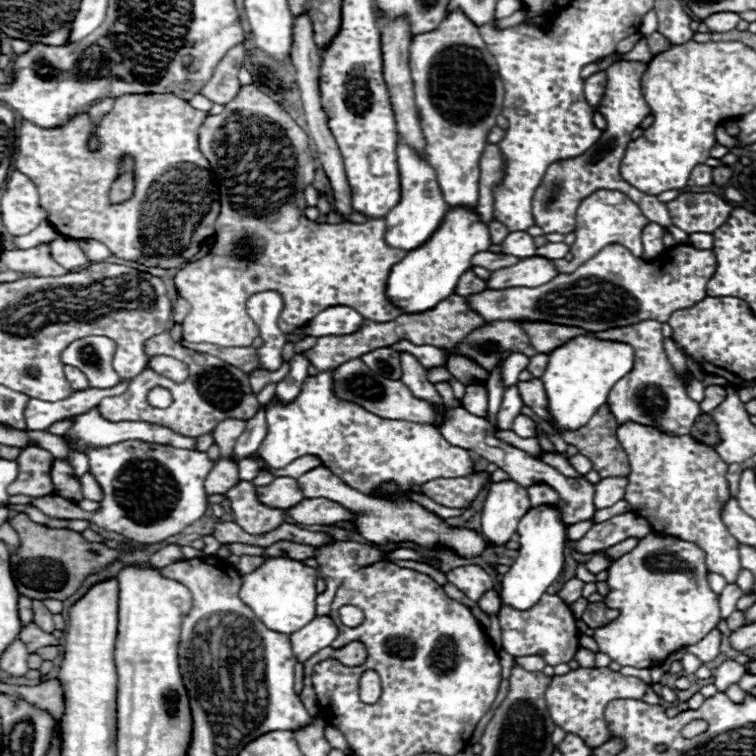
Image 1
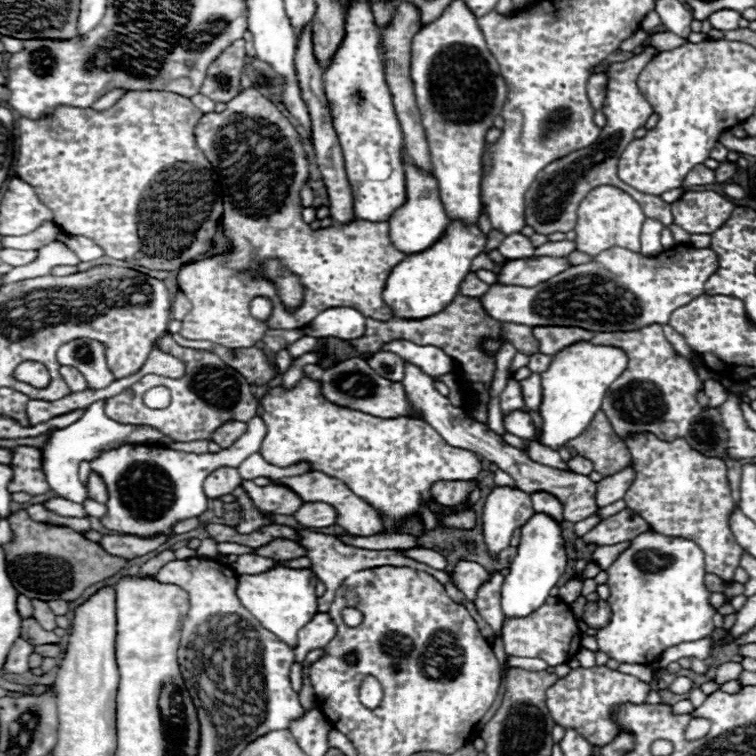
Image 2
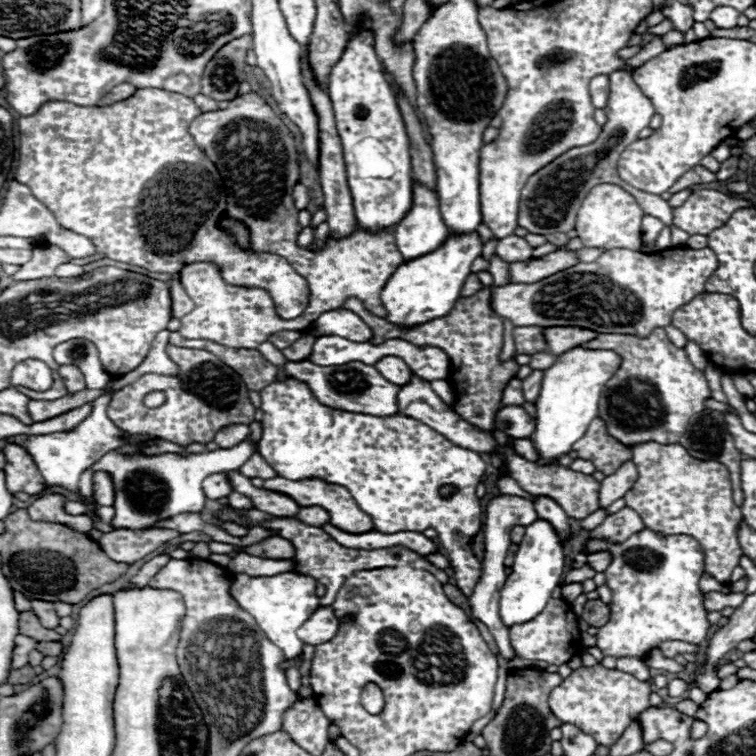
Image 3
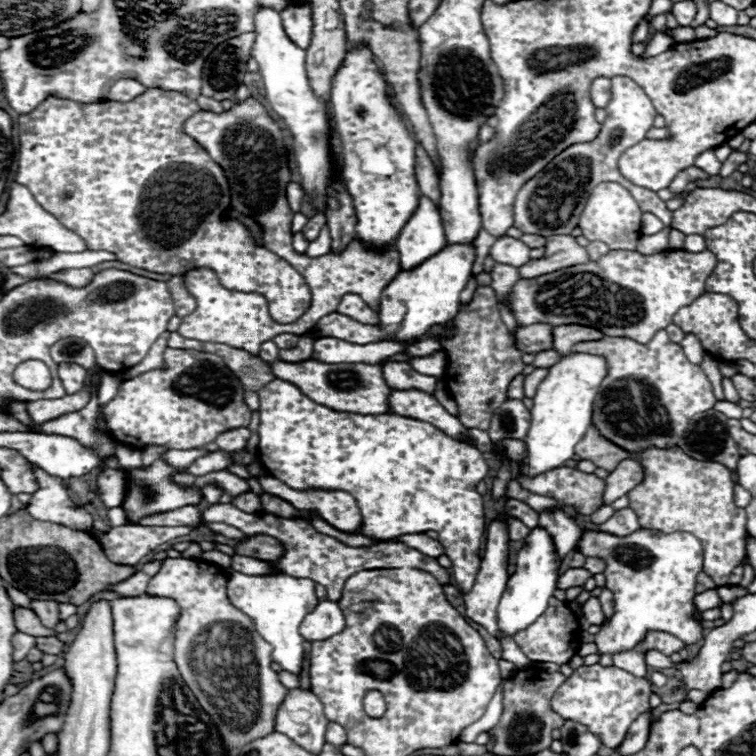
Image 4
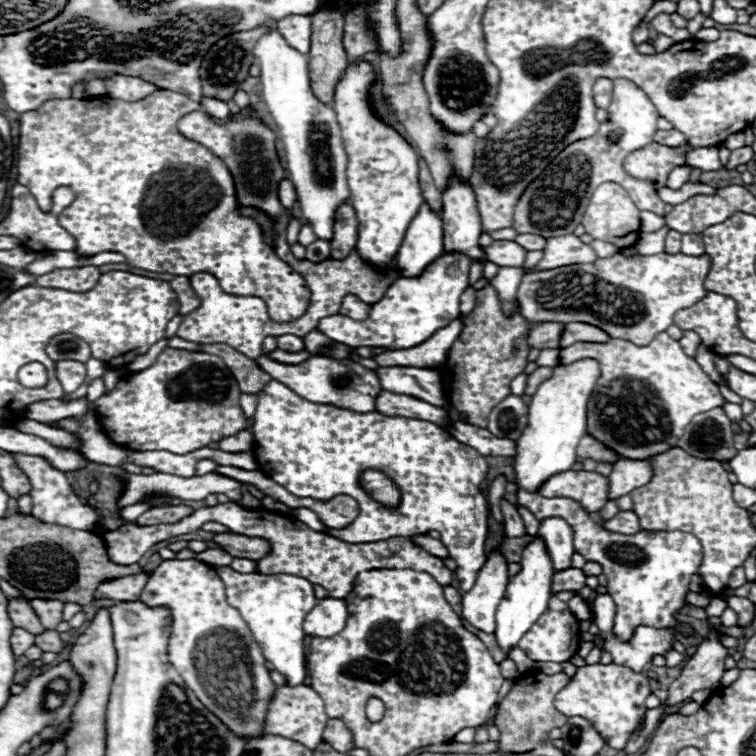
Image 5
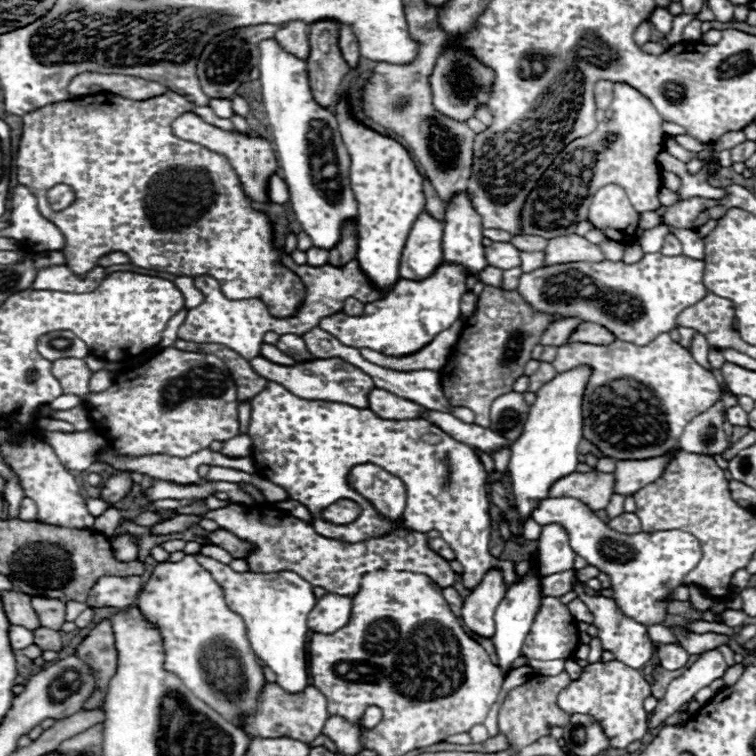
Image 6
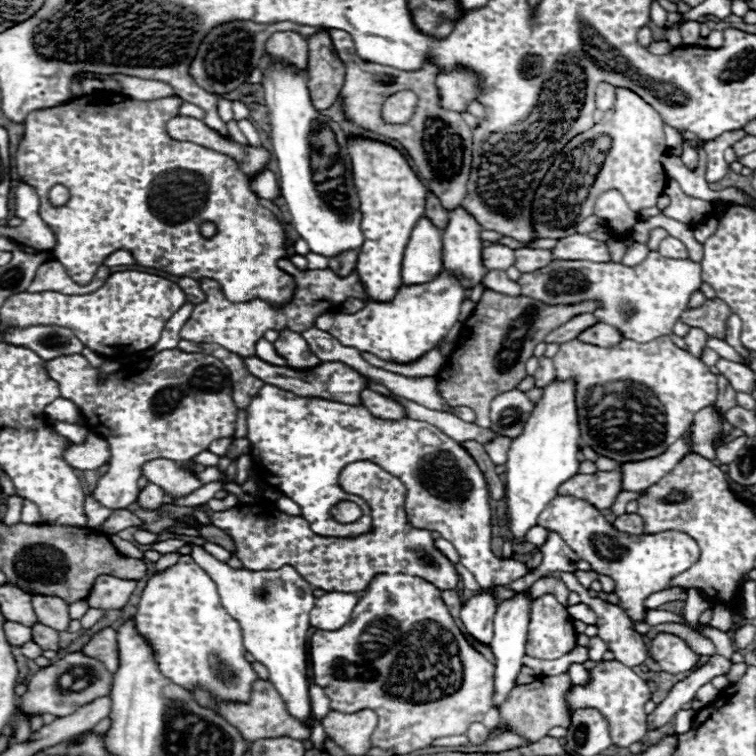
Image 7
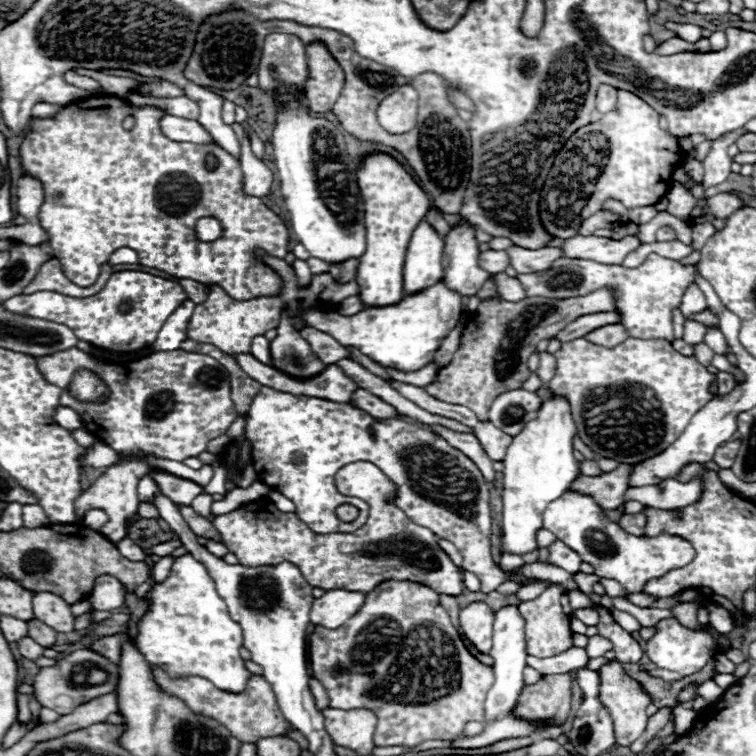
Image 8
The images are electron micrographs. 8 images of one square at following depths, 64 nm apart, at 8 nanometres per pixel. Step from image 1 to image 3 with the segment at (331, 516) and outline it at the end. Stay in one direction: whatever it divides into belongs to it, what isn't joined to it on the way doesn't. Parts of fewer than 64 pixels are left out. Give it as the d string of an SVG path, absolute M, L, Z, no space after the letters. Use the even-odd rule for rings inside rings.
M318 506L300 508L298 518L300 518L304 524L310 524L310 526L322 526L324 522L330 520L330 518L328 518L328 512L326 512L326 510L320 510Z

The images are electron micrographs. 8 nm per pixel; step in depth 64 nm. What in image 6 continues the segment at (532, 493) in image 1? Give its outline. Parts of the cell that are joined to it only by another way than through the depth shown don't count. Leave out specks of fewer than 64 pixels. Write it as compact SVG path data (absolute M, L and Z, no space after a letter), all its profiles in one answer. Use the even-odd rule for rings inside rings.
M544 526L538 540L540 546L540 576L550 576L566 570L574 570L576 552L570 548L568 534L562 526Z

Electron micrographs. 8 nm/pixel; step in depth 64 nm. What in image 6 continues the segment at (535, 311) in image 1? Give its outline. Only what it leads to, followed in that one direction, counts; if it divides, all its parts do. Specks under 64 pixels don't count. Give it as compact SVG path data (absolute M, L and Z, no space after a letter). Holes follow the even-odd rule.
M646 254L636 264L624 262L568 262L544 266L532 274L522 274L518 294L536 310L560 312L566 318L578 316L606 326L618 340L638 346L652 342L658 334L676 328L678 314L702 300L708 290L702 284L704 262L688 256Z

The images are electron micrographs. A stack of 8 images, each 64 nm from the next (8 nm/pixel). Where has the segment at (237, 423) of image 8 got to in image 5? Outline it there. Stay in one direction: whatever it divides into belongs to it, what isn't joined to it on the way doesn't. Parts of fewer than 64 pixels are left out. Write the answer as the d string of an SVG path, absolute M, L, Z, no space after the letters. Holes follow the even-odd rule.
M241 394L240 407L247 418L251 418L255 412L257 404L257 395L254 394Z

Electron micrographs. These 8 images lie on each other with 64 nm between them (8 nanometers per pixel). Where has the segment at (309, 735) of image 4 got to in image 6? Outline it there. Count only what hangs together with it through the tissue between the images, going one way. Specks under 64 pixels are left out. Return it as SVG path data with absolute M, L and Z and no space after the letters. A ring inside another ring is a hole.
M268 682L268 684L264 684L264 690L258 698L256 712L244 718L244 732L250 738L288 736L288 738L310 744L314 738L320 736L326 718L328 718L326 698L318 688L308 686L308 690L304 690L304 694L288 694L288 692L280 690L274 682Z

